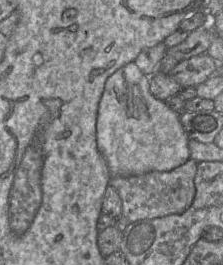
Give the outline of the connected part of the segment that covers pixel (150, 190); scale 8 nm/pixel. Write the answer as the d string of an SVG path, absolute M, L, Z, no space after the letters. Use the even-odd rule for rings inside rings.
M190 158L185 164L168 172L152 171L141 175L112 177L110 185L122 200L122 215L130 222L136 222L183 213L194 200L197 166L198 162Z

